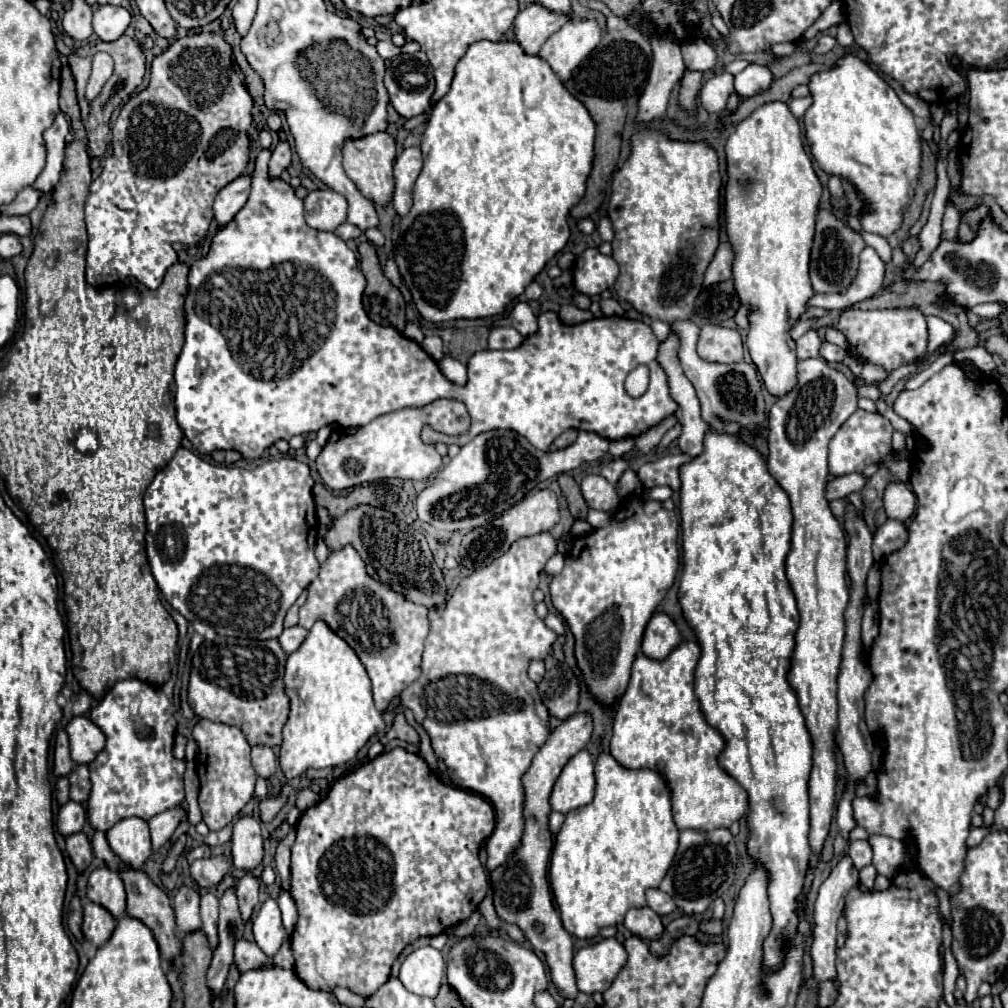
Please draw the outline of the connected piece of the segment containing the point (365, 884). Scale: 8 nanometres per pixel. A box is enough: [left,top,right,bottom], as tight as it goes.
[290,748,494,998]

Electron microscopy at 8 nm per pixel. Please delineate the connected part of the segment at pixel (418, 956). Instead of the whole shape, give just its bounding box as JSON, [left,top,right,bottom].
[400,946,446,998]

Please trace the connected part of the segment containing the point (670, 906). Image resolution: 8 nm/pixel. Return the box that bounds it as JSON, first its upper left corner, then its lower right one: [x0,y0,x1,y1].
[646,888,676,914]

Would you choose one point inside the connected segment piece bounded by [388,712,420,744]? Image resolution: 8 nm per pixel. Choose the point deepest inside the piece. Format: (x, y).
(401, 729)

